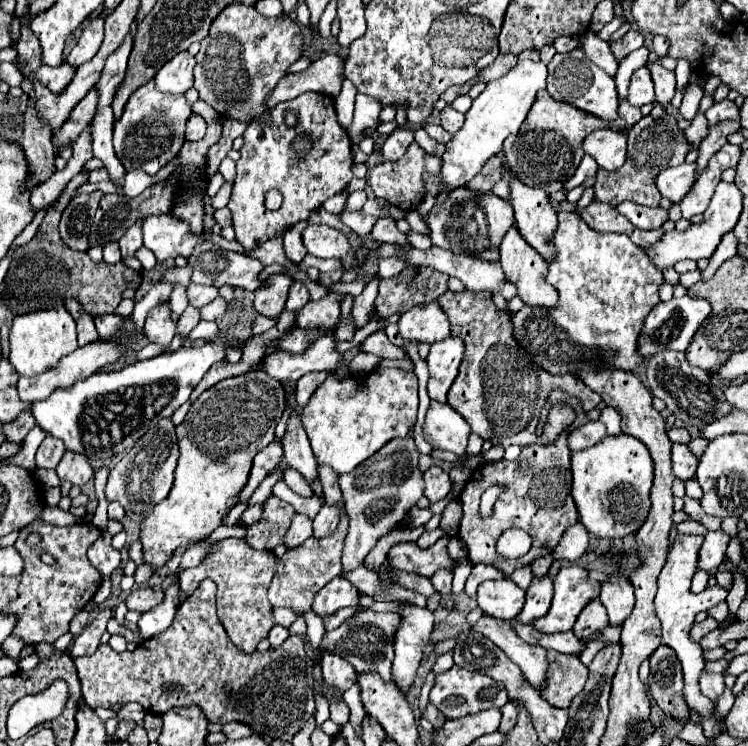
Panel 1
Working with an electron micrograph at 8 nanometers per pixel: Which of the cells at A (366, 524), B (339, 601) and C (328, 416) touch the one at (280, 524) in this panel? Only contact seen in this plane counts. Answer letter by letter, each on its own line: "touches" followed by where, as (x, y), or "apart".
A: apart
B: apart
C: apart

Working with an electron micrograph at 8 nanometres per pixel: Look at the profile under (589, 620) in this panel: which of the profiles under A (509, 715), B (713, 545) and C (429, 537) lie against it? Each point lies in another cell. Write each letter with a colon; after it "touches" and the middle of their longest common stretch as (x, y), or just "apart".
A: apart
B: apart
C: apart

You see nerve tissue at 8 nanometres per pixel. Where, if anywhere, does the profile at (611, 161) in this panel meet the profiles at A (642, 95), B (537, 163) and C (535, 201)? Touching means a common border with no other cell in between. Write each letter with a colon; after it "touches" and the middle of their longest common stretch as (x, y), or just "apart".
A: apart
B: touches (587, 135)
C: apart

